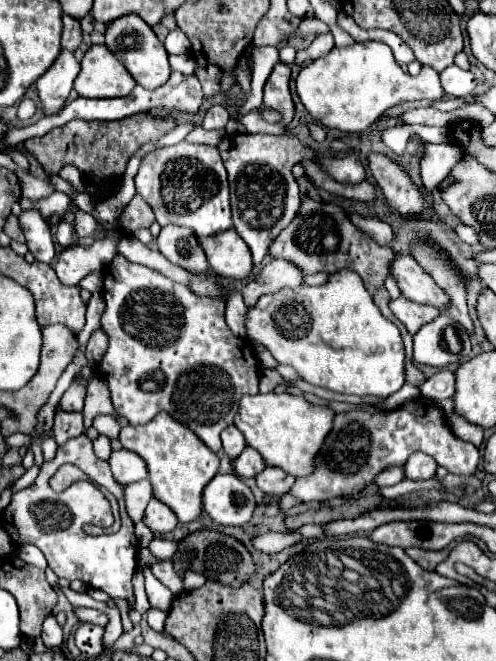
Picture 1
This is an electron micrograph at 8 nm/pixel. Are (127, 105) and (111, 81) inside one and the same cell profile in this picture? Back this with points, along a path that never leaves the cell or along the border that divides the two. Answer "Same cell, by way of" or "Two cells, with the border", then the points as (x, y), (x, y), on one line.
Two cells, with the border (80, 97), (91, 99), (104, 99), (127, 96), (128, 94), (130, 94), (130, 92), (132, 92), (134, 86), (136, 86), (137, 83)

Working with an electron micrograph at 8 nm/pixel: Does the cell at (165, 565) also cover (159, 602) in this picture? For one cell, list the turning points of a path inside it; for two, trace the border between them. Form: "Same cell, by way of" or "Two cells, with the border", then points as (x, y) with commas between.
Two cells, with the border (150, 569), (152, 574), (158, 580), (160, 580), (160, 582), (162, 582), (162, 584), (164, 584), (166, 588), (169, 588), (175, 595)

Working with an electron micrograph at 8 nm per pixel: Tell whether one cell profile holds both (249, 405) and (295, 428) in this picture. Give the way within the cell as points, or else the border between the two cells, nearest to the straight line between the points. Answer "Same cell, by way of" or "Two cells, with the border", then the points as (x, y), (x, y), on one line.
Same cell, by way of (277, 411)

